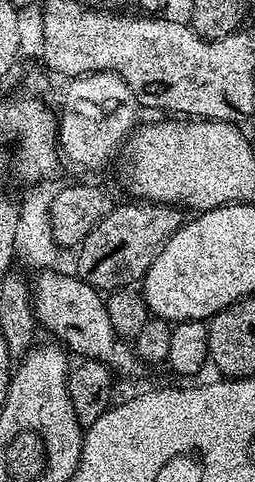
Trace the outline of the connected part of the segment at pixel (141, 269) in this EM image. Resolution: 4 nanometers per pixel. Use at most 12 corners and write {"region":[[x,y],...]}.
{"region":[[118,203],[83,238],[76,275],[102,294],[140,285],[181,229],[172,204]]}

